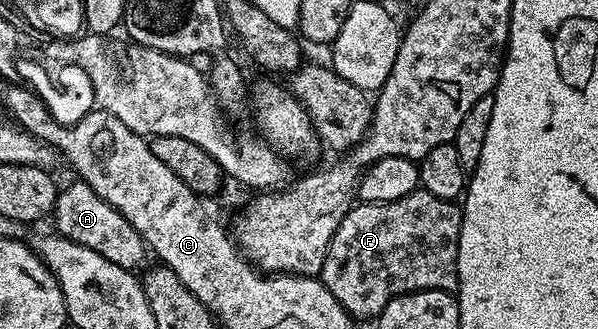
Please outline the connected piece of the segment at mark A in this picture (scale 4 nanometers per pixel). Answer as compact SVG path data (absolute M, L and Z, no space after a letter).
M72 180L68 187L61 189L56 195L56 207L53 208L51 221L56 221L55 233L60 237L70 240L74 244L82 244L82 248L90 248L98 252L98 256L106 256L110 264L118 264L122 268L135 271L136 266L144 262L144 257L149 257L148 245L144 243L144 238L138 236L134 224L122 216L102 196L94 192L84 182Z

